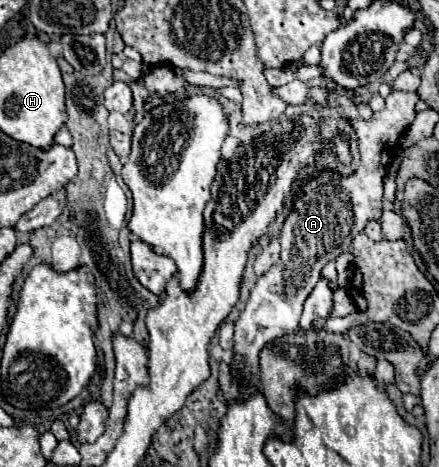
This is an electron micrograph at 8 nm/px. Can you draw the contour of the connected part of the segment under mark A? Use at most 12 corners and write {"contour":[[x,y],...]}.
{"contour":[[417,92],[351,120],[361,164],[303,186],[281,258],[257,278],[233,336],[231,376],[299,326],[321,268],[381,218],[383,176]]}

